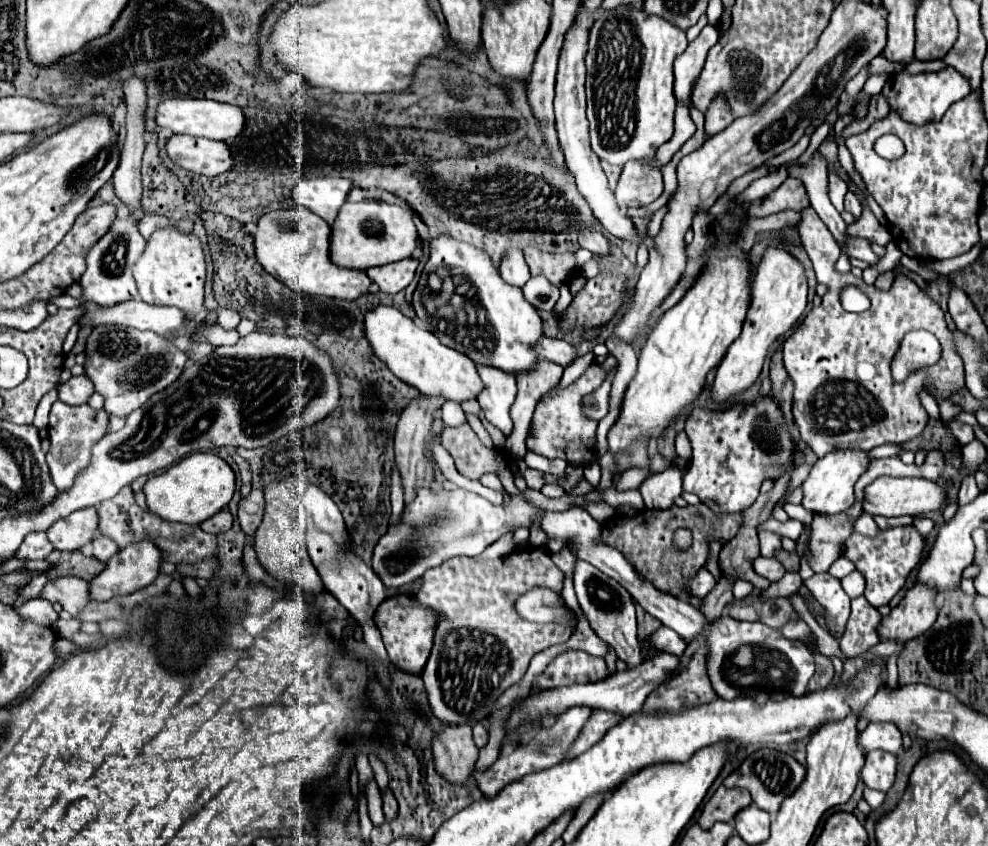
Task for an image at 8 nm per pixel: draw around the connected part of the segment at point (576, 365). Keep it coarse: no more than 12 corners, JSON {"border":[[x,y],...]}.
{"border":[[592,351],[566,368],[559,387],[567,387],[581,376],[595,359]]}

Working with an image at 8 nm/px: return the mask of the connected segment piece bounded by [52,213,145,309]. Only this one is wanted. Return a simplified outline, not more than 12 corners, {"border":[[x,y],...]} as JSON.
{"border":[[131,213],[115,217],[87,253],[81,298],[52,299],[70,309],[135,299],[131,275],[145,239]]}

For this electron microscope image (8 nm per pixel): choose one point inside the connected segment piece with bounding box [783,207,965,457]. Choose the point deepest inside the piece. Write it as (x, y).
(841, 362)

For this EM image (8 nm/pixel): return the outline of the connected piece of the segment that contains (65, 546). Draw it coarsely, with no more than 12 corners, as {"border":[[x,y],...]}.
{"border":[[85,507],[51,525],[57,551],[95,539],[97,509]]}

